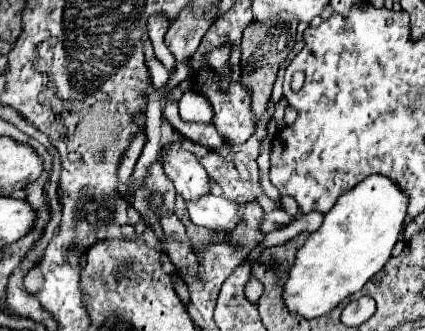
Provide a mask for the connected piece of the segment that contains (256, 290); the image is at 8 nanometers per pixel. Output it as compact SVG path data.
M251 275L245 289L247 299L252 303L257 303L263 294L263 285L253 275Z

